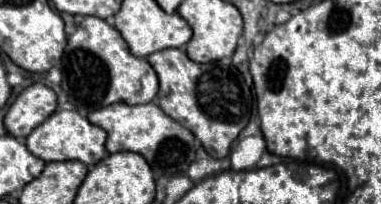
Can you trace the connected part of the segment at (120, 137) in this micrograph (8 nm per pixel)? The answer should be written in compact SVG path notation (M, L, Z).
M113 103L103 109L91 111L87 117L93 125L99 125L107 131L107 151L133 151L141 153L153 171L161 171L165 175L185 173L187 167L195 159L195 137L189 129L173 121L165 115L159 105L145 103L145 105L127 105L127 103Z

